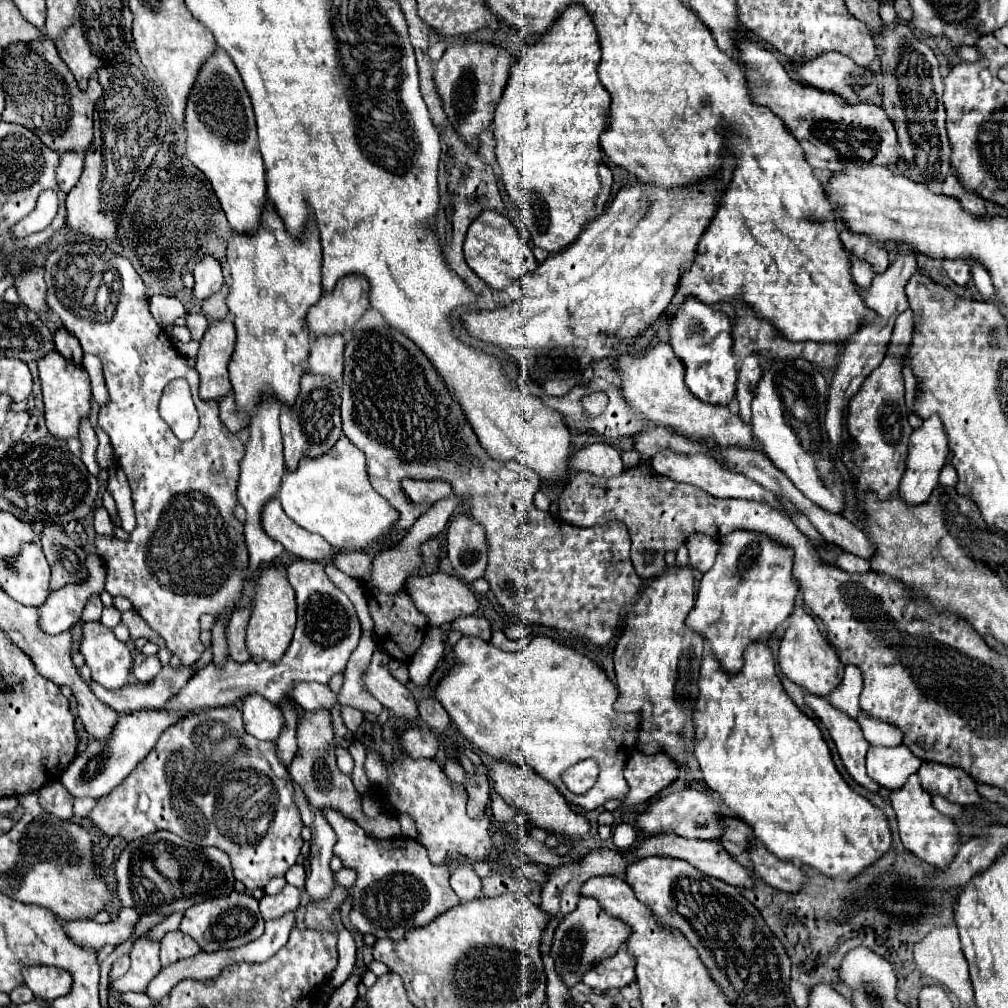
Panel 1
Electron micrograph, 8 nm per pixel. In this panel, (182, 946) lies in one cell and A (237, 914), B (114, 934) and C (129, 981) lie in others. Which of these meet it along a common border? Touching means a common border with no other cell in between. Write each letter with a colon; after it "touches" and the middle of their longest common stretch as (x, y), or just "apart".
A: touches (191, 937)
B: apart
C: touches (159, 956)

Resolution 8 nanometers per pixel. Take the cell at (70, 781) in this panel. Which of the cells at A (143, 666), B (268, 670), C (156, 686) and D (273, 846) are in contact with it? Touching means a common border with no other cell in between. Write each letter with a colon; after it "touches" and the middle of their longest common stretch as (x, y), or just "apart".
A: apart
B: touches (175, 711)
C: touches (140, 709)
D: touches (143, 758)

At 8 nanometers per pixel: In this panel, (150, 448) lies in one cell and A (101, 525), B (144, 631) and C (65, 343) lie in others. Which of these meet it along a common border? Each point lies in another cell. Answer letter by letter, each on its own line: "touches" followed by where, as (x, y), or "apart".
A: touches (105, 536)
B: touches (149, 626)
C: touches (75, 337)

